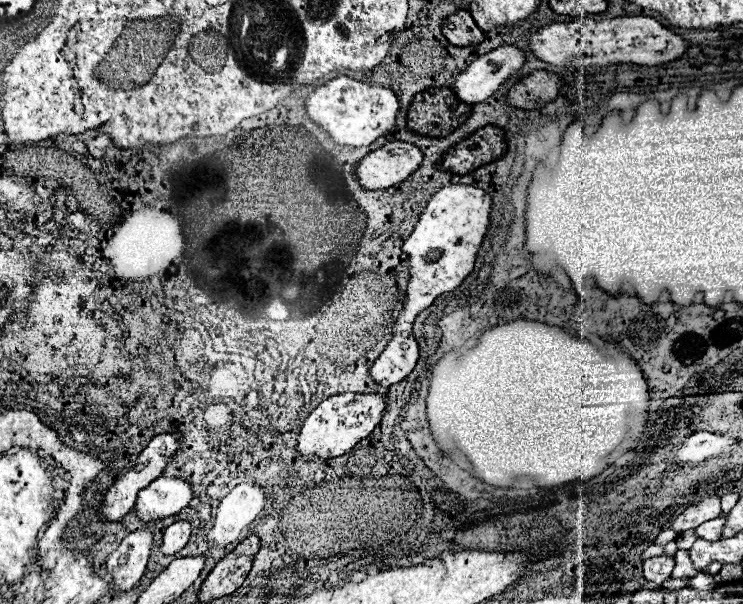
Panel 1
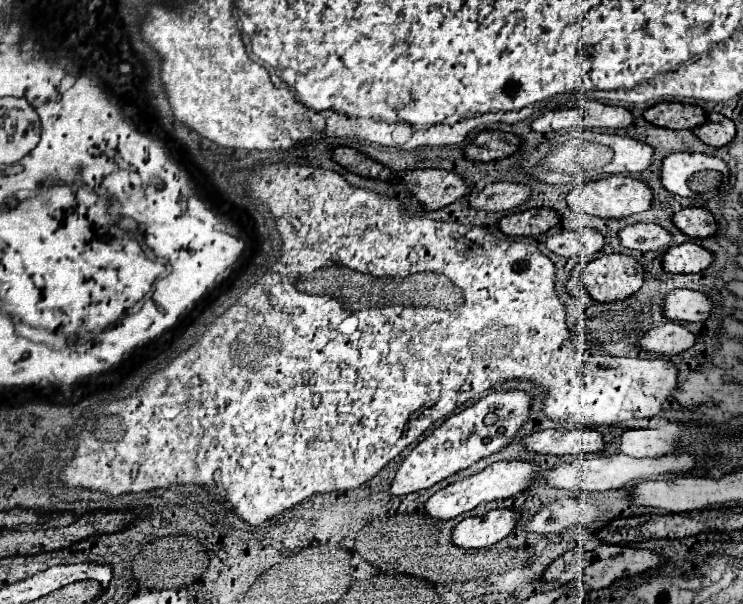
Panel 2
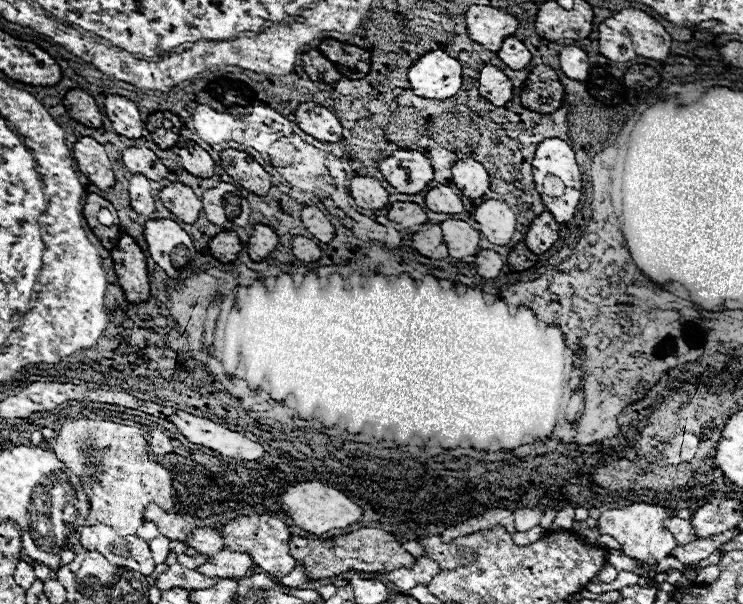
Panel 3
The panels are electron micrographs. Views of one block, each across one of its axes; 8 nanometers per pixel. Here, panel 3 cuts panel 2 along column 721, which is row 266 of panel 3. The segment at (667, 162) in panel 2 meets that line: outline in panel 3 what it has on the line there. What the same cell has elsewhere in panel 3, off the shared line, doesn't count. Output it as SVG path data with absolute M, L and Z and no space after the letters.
M150 220L150 222L146 222L144 238L146 238L148 252L150 252L152 260L170 278L180 278L180 272L170 262L170 252L174 246L184 244L192 254L196 254L192 238L174 220Z

